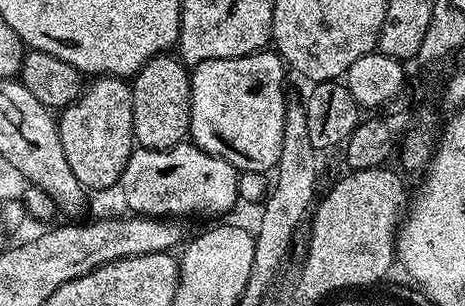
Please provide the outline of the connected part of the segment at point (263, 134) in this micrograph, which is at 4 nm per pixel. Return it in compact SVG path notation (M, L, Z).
M267 48L236 58L197 63L190 71L190 141L205 152L224 158L240 172L274 171L281 156L289 103L289 96L283 91L283 70L283 59Z

